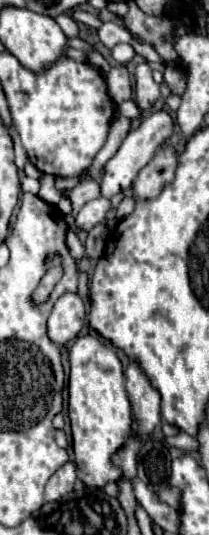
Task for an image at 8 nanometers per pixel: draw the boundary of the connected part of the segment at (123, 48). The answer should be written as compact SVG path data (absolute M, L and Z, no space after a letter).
M118 44L114 50L112 50L112 58L116 64L126 64L128 60L132 60L134 56L134 50L130 44Z

